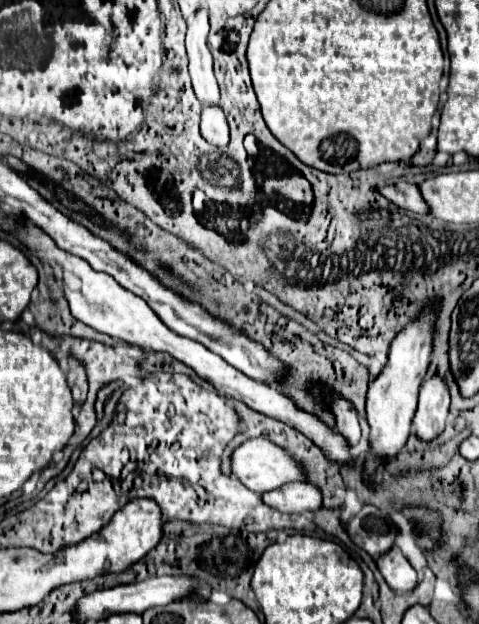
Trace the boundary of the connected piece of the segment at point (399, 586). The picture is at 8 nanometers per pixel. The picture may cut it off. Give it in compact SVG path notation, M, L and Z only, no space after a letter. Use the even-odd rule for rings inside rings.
M392 546L386 554L380 554L376 560L376 566L388 586L396 592L406 592L416 588L416 570L410 564L408 558L402 554L398 546Z

